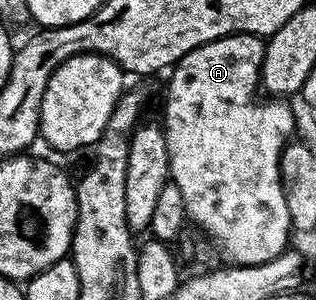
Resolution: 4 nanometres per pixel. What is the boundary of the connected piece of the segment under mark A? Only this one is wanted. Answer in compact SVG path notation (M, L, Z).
M224 36L215 42L207 42L195 50L191 50L172 69L173 77L169 80L169 97L165 100L165 141L169 151L169 174L171 183L179 186L179 194L183 194L185 214L190 221L193 220L202 233L209 232L211 239L217 243L221 251L222 261L233 266L248 266L251 264L267 264L270 260L276 260L281 252L290 247L289 232L294 231L291 211L288 210L287 198L285 197L286 184L281 176L281 154L287 144L290 143L297 127L297 119L293 116L288 103L281 98L264 98L257 100L259 85L261 83L261 63L264 61L266 41L259 36Z

